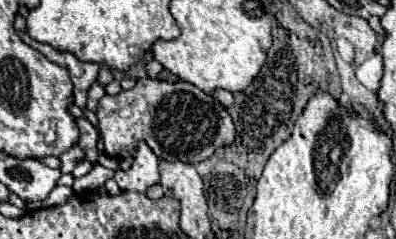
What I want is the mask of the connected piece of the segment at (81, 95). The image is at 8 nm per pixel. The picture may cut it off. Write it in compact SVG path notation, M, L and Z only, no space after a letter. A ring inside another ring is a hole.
M19 31L19 37L27 45L31 45L33 49L41 51L53 63L65 65L69 69L69 75L71 75L71 81L73 81L73 101L75 101L75 105L79 105L83 109L85 107L85 101L87 101L87 91L93 85L93 81L97 79L99 65L97 63L89 63L89 61L81 61L71 51L57 51L57 49L53 49L47 43L39 43L39 41L31 39L27 33L21 33Z

